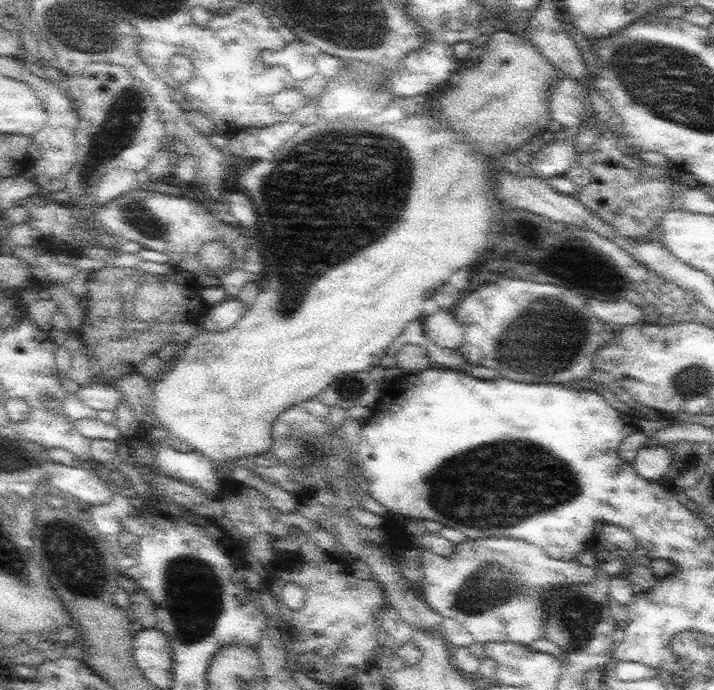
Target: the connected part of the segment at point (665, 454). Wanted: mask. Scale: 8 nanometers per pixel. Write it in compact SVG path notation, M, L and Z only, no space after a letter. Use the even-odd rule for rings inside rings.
M667 444L644 446L636 455L633 470L645 480L660 482L667 477L672 462L672 452L668 450Z

